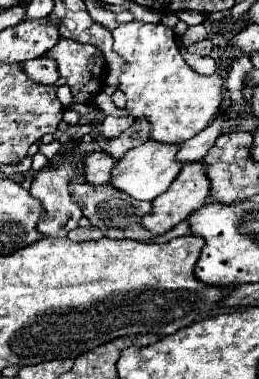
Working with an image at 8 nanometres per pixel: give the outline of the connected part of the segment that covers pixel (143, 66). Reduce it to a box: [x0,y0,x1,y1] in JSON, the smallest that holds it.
[114,22,224,144]

